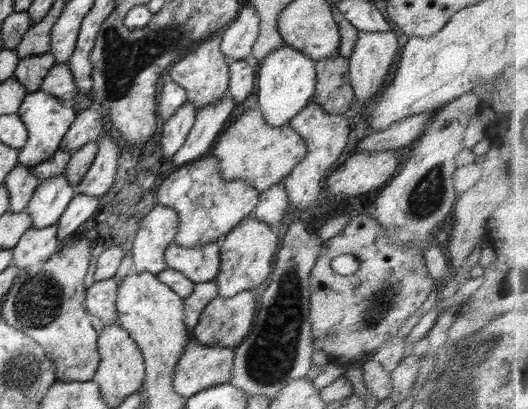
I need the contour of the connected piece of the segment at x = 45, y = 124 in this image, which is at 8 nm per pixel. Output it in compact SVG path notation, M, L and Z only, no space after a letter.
M42 90L27 93L18 109L17 115L27 128L27 141L24 148L19 149L18 166L33 168L36 164L50 160L52 155L60 149L60 143L74 122L76 112L69 103L62 102L50 93Z

